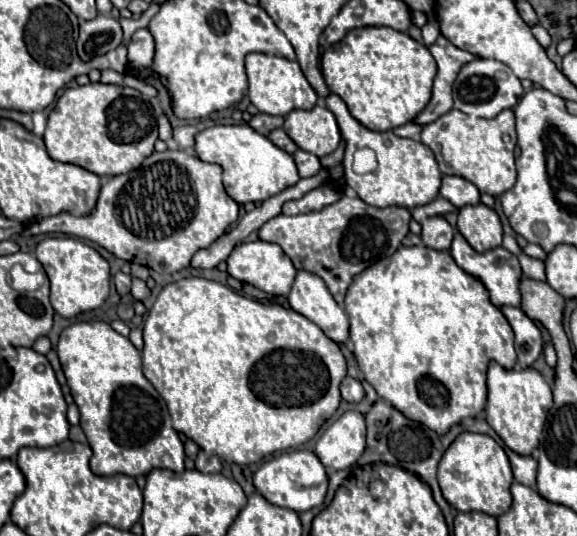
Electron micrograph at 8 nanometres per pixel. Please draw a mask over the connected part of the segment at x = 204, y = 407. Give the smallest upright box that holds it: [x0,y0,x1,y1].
[141,278,347,464]

